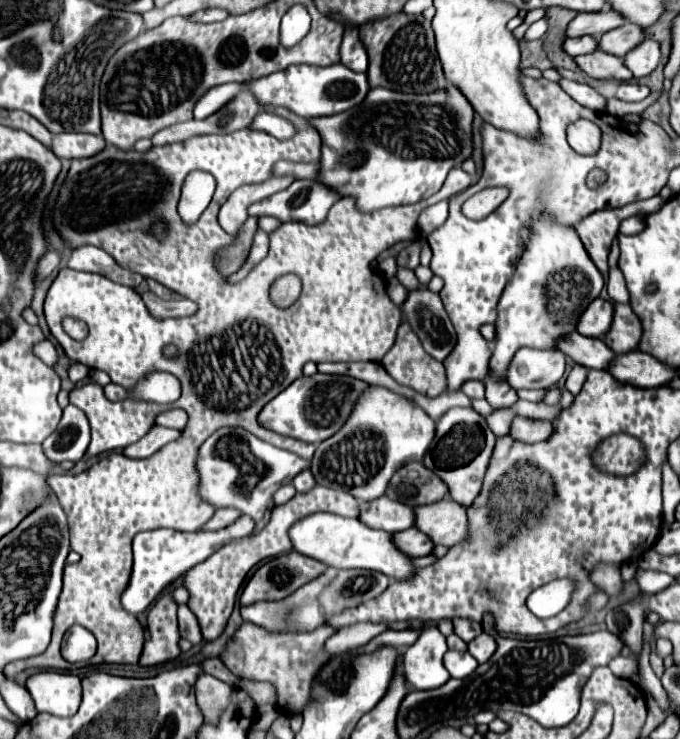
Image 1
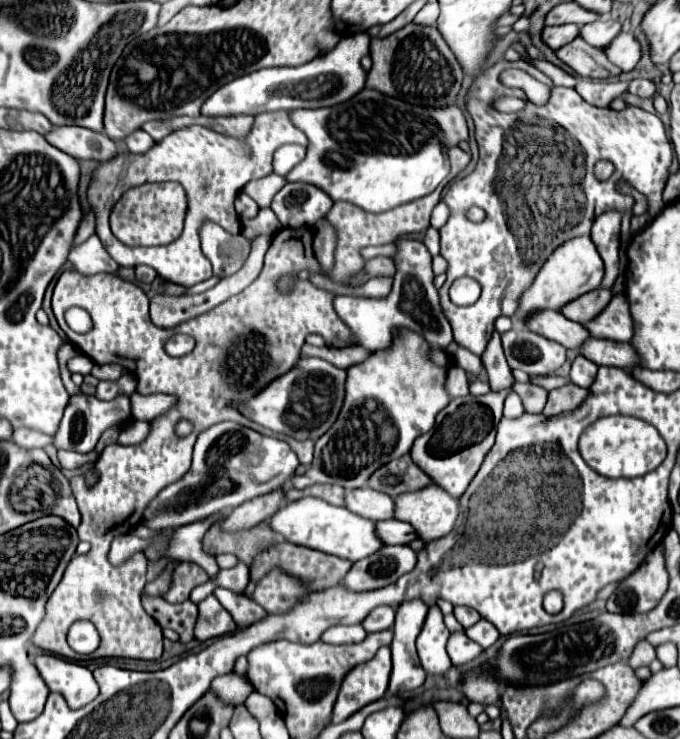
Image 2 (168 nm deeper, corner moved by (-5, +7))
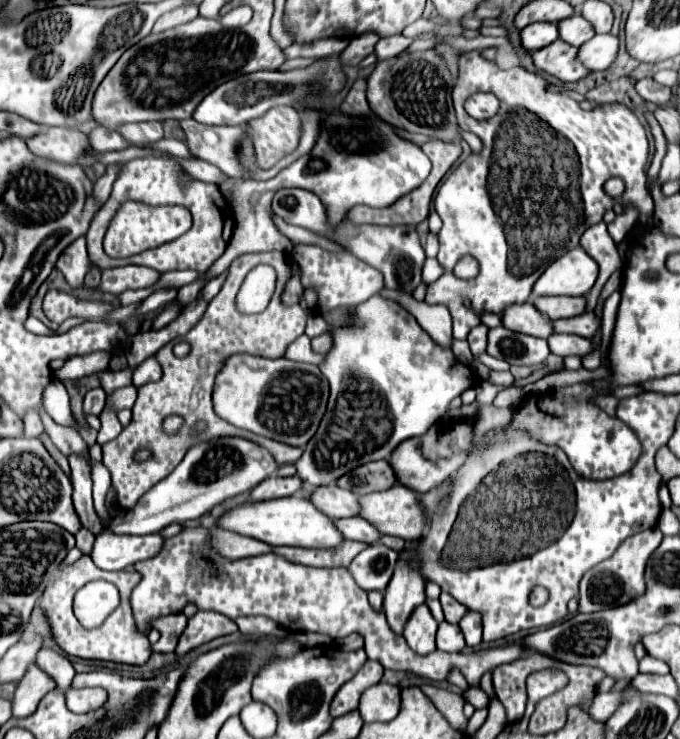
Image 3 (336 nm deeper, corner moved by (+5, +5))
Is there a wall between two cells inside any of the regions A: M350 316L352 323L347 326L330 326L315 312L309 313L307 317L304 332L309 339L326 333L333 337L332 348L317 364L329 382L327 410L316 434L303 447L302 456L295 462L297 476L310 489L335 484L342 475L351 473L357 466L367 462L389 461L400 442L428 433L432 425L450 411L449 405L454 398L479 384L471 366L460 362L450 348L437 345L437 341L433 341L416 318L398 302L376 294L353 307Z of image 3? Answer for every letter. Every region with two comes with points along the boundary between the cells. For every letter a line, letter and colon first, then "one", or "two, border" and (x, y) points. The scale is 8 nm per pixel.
A: one

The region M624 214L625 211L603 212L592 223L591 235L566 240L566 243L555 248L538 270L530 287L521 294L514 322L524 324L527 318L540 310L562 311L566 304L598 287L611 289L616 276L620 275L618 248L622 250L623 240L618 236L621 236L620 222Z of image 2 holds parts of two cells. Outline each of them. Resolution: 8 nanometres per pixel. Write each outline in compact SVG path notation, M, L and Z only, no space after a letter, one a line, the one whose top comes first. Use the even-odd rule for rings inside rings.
M625 211L603 212L598 219L594 220L591 227L591 239L596 246L596 251L604 261L605 274L601 287L611 289L616 276L619 276L618 248L622 250L623 240L620 235L620 222Z
M591 235L566 240L566 243L552 251L551 256L538 270L534 281L530 283L530 287L521 294L514 322L524 324L527 318L540 310L562 311L566 304L601 287L604 274L604 261L596 251Z

